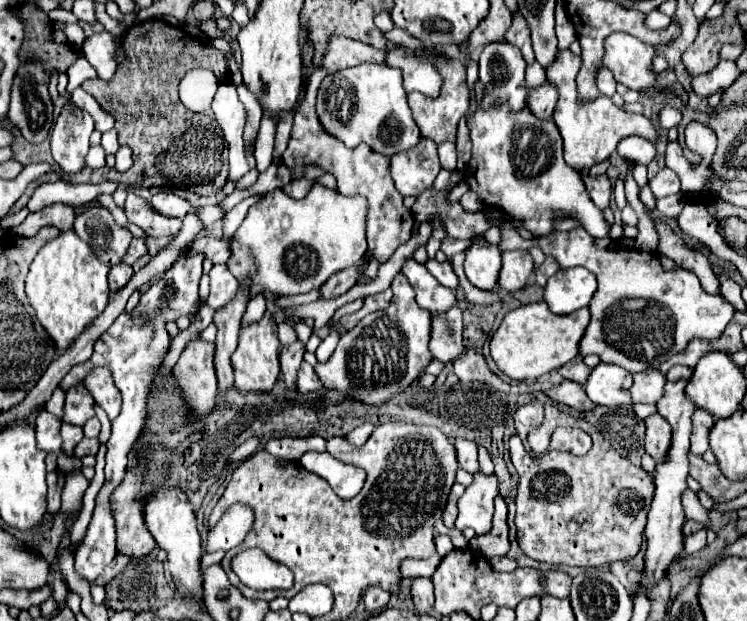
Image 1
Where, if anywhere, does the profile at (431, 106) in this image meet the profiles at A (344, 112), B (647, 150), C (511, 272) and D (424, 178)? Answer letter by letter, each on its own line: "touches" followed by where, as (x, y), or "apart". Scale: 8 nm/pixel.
A: touches (412, 116)
B: apart
C: apart
D: touches (431, 140)

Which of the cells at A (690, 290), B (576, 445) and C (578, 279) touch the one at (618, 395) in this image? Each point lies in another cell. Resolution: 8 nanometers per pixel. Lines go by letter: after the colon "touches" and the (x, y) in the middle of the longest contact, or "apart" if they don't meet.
A: touches (618, 365)
B: apart
C: apart

